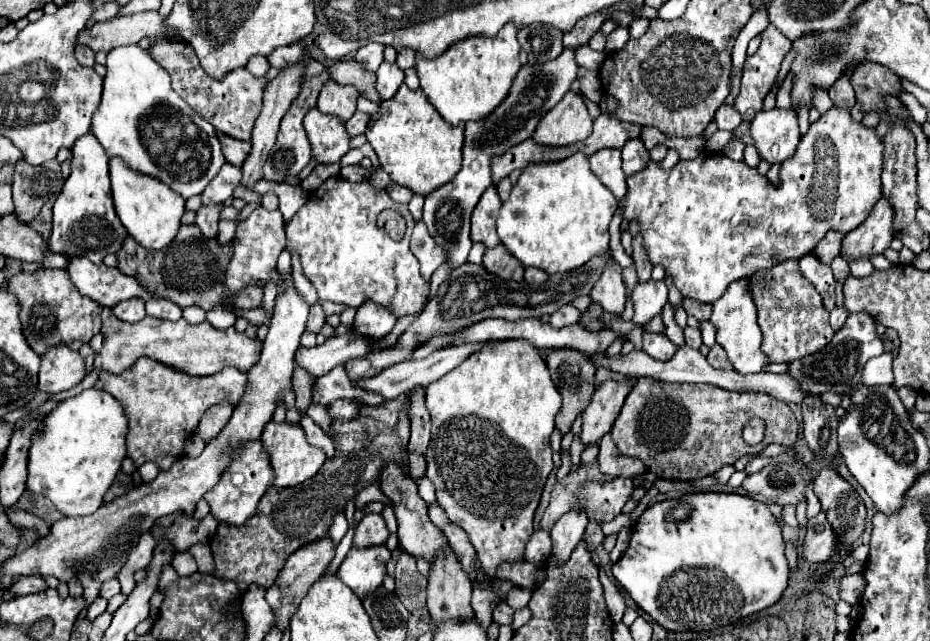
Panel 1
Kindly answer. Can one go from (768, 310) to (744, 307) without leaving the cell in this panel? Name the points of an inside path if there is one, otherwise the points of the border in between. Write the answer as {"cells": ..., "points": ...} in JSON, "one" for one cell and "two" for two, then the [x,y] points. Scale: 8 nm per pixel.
{"cells":"two","points":[[750,278],[750,290],[758,311],[758,324],[762,331],[761,349],[770,362]]}

